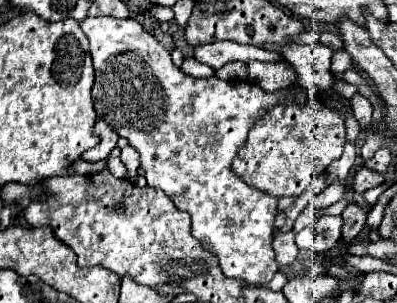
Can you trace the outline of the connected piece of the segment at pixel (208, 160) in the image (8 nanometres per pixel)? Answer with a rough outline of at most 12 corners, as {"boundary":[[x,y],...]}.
{"boundary":[[84,18],[94,110],[230,278],[278,200],[232,160],[302,86],[192,78],[136,18]]}

